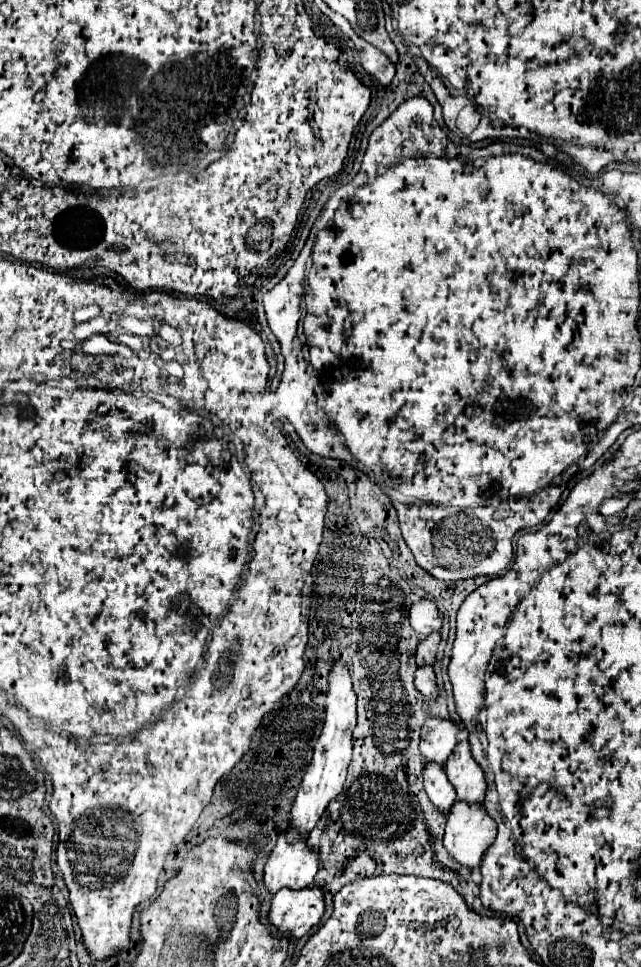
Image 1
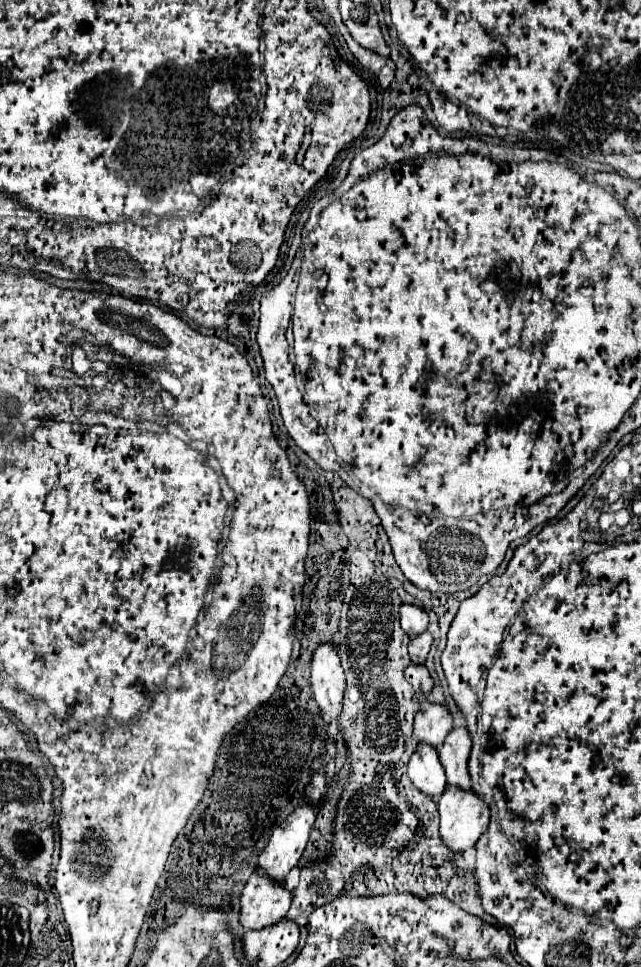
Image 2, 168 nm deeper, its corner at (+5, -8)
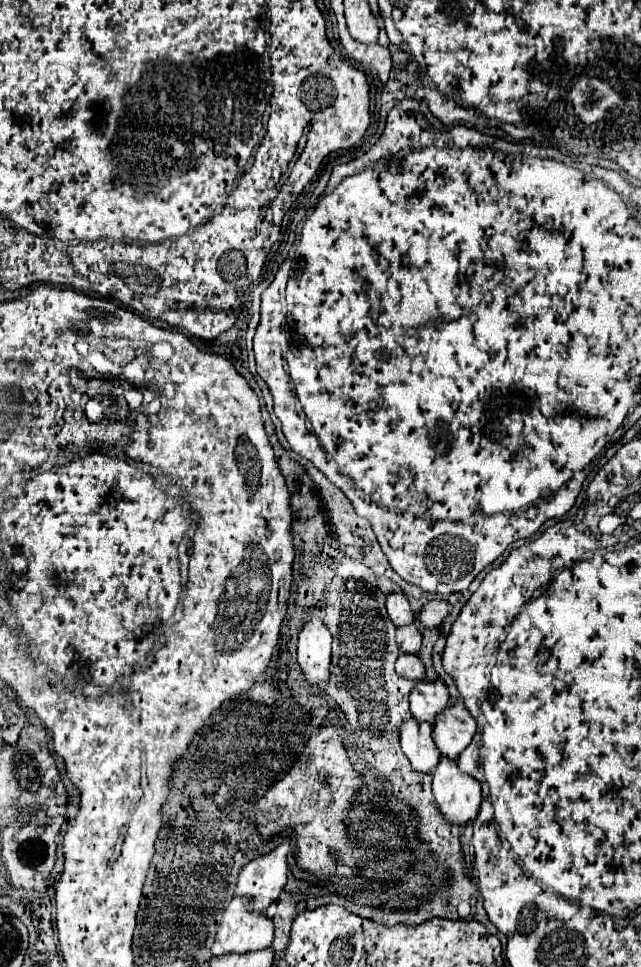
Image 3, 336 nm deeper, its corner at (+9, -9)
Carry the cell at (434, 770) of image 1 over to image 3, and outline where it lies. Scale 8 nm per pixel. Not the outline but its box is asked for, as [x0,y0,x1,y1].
[400,719,440,775]

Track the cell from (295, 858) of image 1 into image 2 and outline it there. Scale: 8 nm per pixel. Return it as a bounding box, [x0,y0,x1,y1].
[240,874,292,930]

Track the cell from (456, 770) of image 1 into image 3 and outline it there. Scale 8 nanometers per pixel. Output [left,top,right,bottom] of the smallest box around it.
[432,703,476,761]

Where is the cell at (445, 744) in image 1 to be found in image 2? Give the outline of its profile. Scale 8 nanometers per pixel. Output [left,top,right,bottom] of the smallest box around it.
[414,702,452,748]

